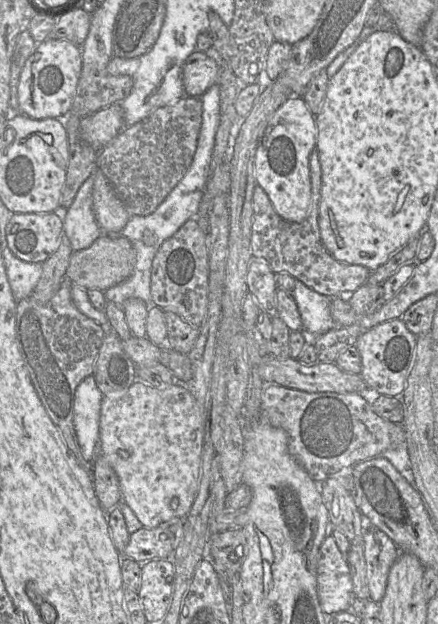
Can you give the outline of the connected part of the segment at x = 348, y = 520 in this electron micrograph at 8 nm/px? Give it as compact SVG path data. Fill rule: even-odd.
M343 468L334 473L331 477L319 483L319 486L331 527L343 532L350 543L351 550L354 546L364 546L364 534L371 524L356 506L352 492L340 482L344 481L344 475L349 475L349 468Z

